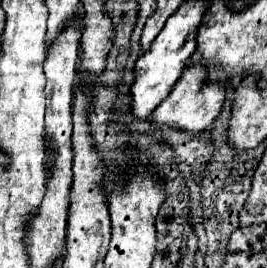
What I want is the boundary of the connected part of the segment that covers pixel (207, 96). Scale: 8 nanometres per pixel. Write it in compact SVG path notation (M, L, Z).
M189 62L183 70L181 78L169 92L169 96L151 112L149 120L155 126L169 126L183 132L189 132L191 136L197 136L211 128L213 120L221 112L225 100L225 86L223 84L205 84L205 70L197 62Z

